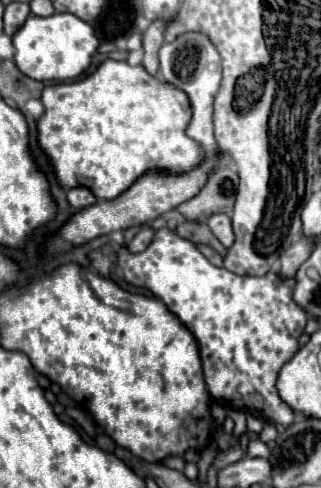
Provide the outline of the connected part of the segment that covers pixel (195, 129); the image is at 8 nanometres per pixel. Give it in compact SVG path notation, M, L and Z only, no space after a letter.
M185 33L177 35L175 41L163 43L159 49L159 61L161 61L161 75L165 81L177 85L189 95L191 107L193 107L193 119L187 129L187 135L203 145L205 151L217 153L219 145L213 137L213 99L217 95L219 83L221 83L221 57L217 49L213 47L211 39L201 33Z

